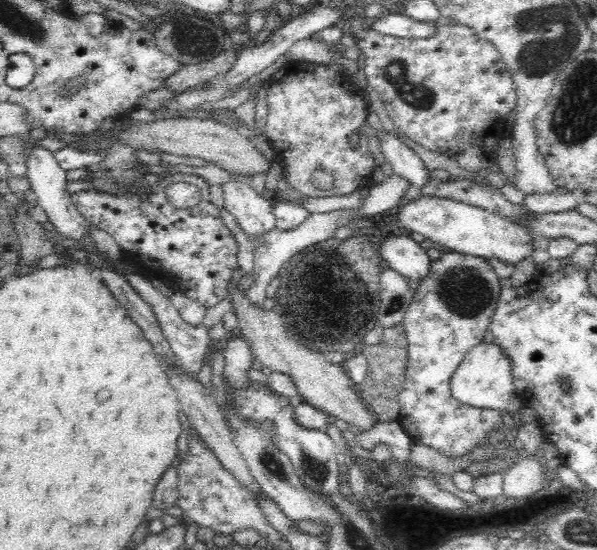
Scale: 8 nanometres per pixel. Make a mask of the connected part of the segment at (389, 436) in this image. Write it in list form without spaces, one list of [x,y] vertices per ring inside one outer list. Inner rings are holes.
[[[398,421],[378,422],[370,430],[359,433],[356,440],[364,450],[369,451],[376,444],[386,444],[392,451],[392,458],[396,459],[400,465],[407,465],[409,448],[413,444]]]

